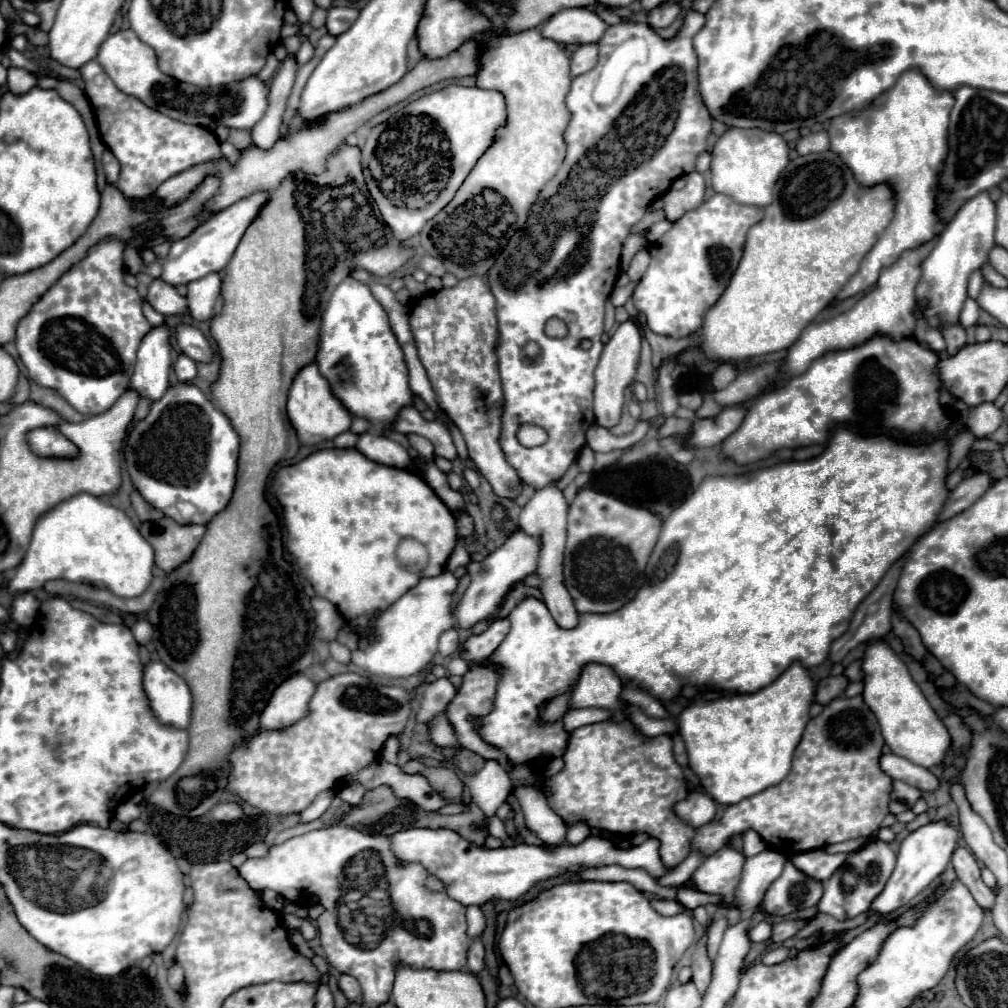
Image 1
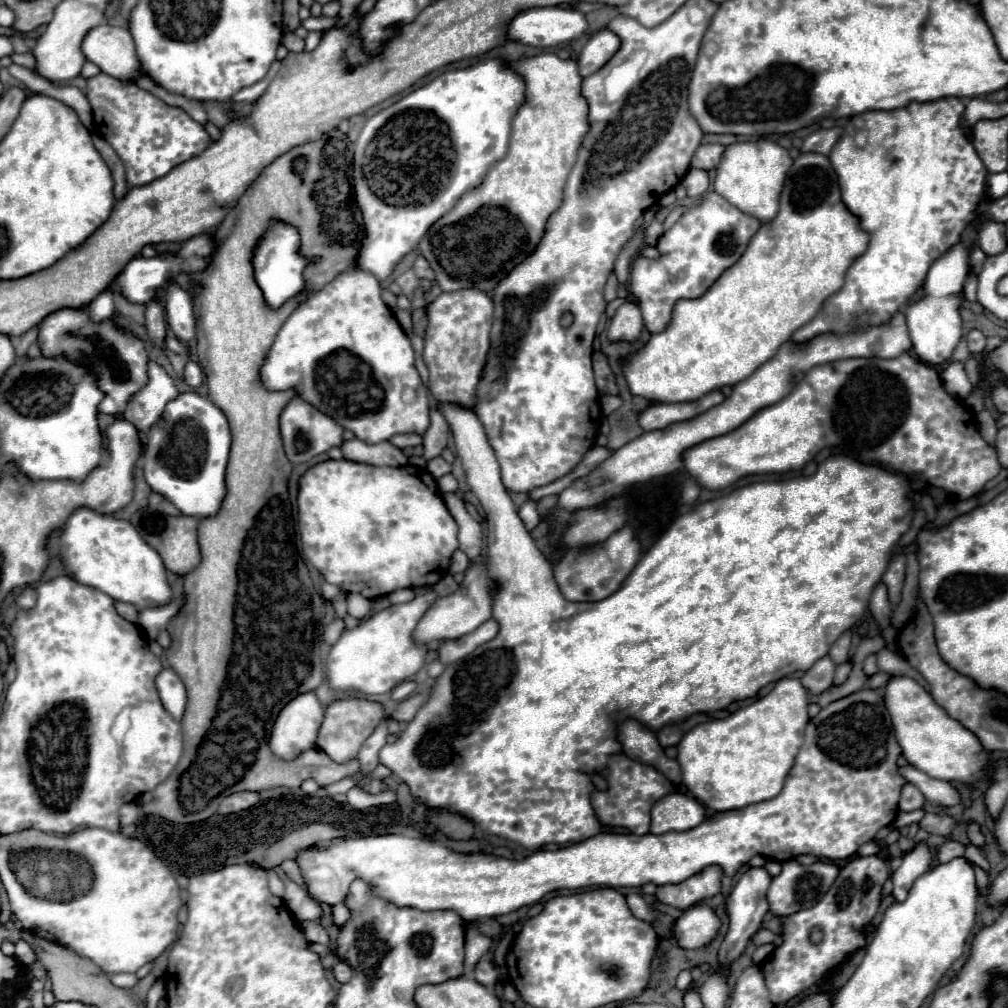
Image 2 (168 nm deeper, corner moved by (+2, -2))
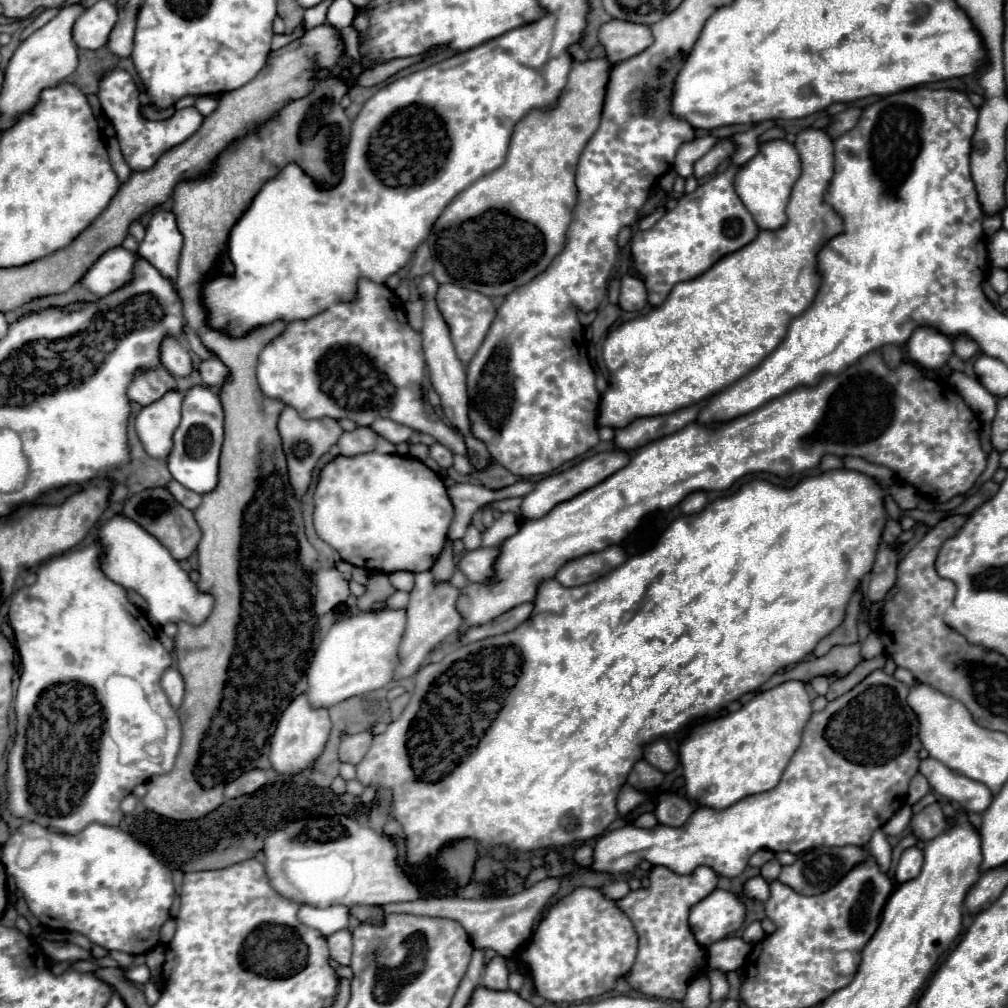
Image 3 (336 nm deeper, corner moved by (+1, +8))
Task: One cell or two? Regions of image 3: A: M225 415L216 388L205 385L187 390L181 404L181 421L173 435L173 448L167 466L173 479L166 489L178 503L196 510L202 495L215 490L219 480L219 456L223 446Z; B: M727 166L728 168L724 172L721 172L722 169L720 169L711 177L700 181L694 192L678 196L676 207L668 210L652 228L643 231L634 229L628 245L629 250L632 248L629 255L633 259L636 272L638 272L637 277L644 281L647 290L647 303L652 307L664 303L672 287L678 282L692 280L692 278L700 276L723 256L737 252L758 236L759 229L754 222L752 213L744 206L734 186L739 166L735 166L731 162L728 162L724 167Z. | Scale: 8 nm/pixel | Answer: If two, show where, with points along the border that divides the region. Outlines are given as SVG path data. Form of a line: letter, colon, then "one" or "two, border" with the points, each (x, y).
A: two, border (172, 479), (187, 487), (201, 495)
B: one

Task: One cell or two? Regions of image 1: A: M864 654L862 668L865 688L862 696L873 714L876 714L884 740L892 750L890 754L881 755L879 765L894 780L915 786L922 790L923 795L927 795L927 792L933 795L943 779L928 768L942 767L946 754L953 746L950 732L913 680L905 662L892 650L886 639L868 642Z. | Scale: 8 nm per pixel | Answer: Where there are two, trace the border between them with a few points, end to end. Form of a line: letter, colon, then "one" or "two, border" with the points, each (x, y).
A: two, border (892, 753), (906, 757), (914, 763), (927, 768)

